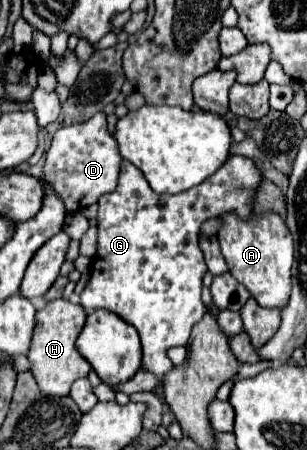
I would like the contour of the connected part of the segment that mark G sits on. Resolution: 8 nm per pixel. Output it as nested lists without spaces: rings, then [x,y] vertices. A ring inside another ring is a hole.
[[[229,156],[227,162],[211,178],[207,178],[207,182],[203,182],[203,186],[195,186],[195,190],[187,190],[187,194],[171,194],[171,198],[163,194],[163,198],[159,198],[159,194],[155,194],[147,186],[143,174],[139,174],[139,170],[135,170],[135,166],[131,166],[129,162],[123,162],[117,188],[99,198],[97,256],[91,262],[91,278],[81,294],[81,306],[87,312],[93,312],[97,308],[115,312],[119,318],[135,326],[143,344],[143,368],[153,372],[155,376],[163,376],[171,370],[173,364],[167,358],[167,350],[171,346],[185,346],[191,328],[207,312],[207,306],[201,302],[201,276],[207,270],[197,242],[201,222],[231,210],[235,210],[241,218],[251,216],[251,200],[259,180],[261,174],[249,158]],[[235,188],[247,190],[245,194],[249,196],[249,208],[239,208],[239,202],[227,202],[227,194],[239,200],[239,192],[235,192]]]

